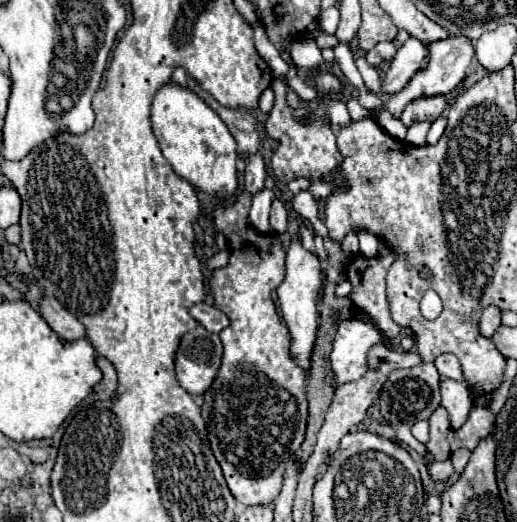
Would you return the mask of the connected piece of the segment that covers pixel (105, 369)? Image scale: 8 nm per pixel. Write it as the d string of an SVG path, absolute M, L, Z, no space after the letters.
M98 357L96 359L96 365L98 369L102 371L102 381L94 387L94 393L98 395L98 399L112 399L114 397L114 391L116 391L116 385L118 385L118 377L116 377L116 371L112 367L112 363L104 357Z

